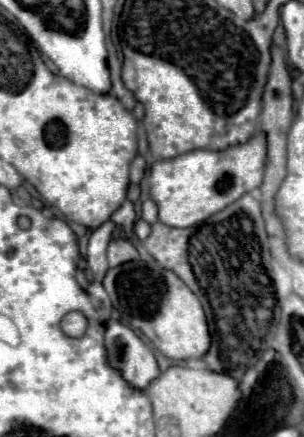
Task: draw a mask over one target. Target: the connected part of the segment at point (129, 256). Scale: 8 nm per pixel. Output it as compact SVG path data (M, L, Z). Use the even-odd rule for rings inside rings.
M116 238L108 244L108 262L110 266L118 266L128 260L138 260L138 250L126 238Z

